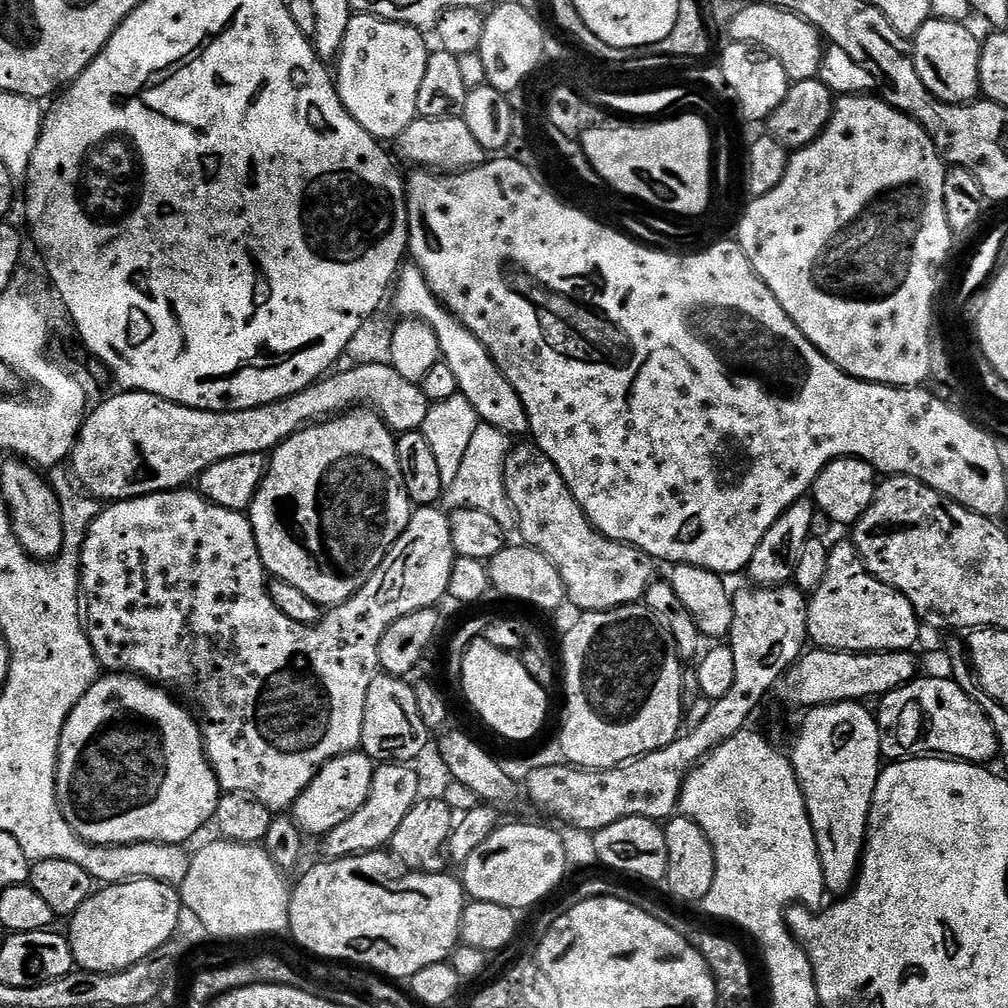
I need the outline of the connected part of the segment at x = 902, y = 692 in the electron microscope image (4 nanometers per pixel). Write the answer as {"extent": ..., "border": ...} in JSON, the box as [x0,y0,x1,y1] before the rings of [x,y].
{"extent":[879,676,1000,766],"border":[[[928,676],[925,680],[917,678],[909,684],[903,684],[898,690],[887,692],[879,704],[880,750],[889,761],[903,760],[913,754],[939,754],[945,758],[984,766],[989,763],[987,760],[997,759],[1000,747],[994,726],[990,726],[986,714],[978,710],[959,683],[956,685],[954,681],[943,680],[940,676]]]}

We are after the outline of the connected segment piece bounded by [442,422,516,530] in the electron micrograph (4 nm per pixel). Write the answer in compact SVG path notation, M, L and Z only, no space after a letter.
M483 422L479 424L462 458L458 478L454 478L454 482L444 489L443 507L448 510L482 510L490 514L490 518L494 518L494 522L498 522L505 530L511 529L516 524L516 514L512 511L512 503L509 502L504 489L504 463L513 447L513 441L507 433L494 425Z

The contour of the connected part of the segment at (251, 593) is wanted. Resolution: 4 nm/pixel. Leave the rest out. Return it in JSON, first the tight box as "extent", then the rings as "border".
{"extent":[80,490,457,814],"border":[[[196,490],[155,492],[133,500],[117,500],[105,508],[108,508],[105,512],[104,509],[97,511],[95,520],[87,525],[82,536],[84,545],[80,551],[82,619],[97,662],[101,669],[108,672],[129,672],[134,676],[143,676],[146,680],[179,693],[200,719],[204,749],[221,789],[224,792],[252,796],[274,814],[283,813],[295,805],[296,799],[301,792],[307,790],[322,765],[361,747],[366,694],[370,690],[370,682],[374,682],[380,668],[380,639],[386,634],[387,628],[398,619],[423,608],[436,608],[439,600],[448,596],[450,572],[454,570],[457,557],[454,542],[450,538],[448,516],[436,506],[417,507],[412,513],[412,521],[408,523],[407,530],[400,535],[398,542],[394,542],[380,569],[372,575],[362,590],[358,590],[358,594],[354,594],[344,604],[337,604],[335,608],[325,611],[319,624],[299,624],[286,618],[286,614],[282,614],[282,610],[278,610],[278,606],[274,606],[270,598],[268,584],[266,579],[264,580],[266,569],[260,551],[256,548],[256,536],[252,532],[249,517],[245,513],[226,510],[222,506],[212,504]]]}

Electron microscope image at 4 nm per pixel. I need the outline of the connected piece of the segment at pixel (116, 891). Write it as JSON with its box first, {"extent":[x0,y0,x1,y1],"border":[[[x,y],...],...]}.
{"extent":[67,880,182,972],"border":[[[127,880],[124,884],[110,884],[93,891],[82,906],[67,921],[68,945],[77,969],[86,972],[121,972],[154,954],[163,944],[169,943],[180,924],[182,901],[173,885],[157,880]]]}

